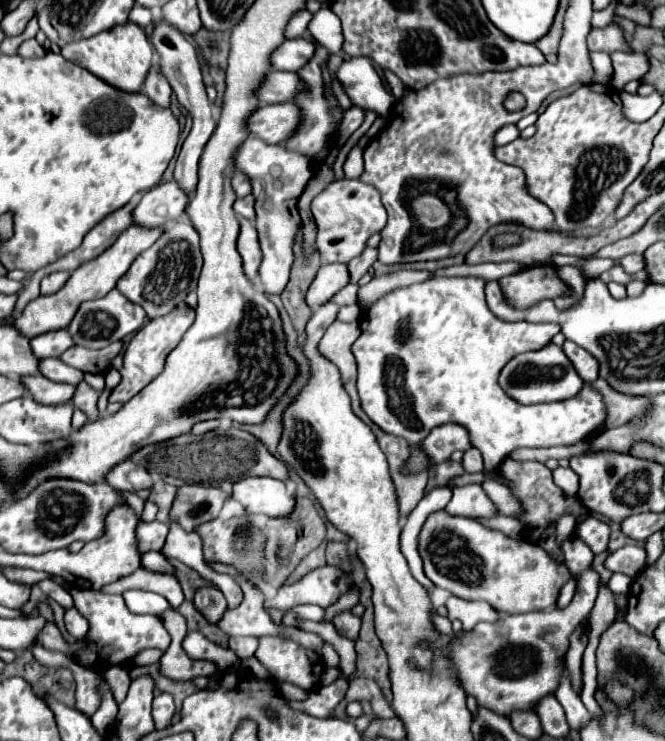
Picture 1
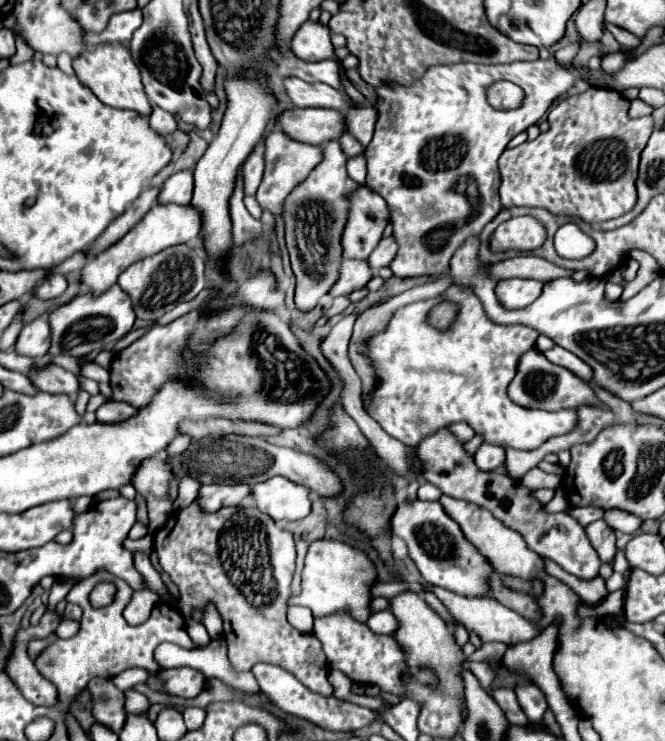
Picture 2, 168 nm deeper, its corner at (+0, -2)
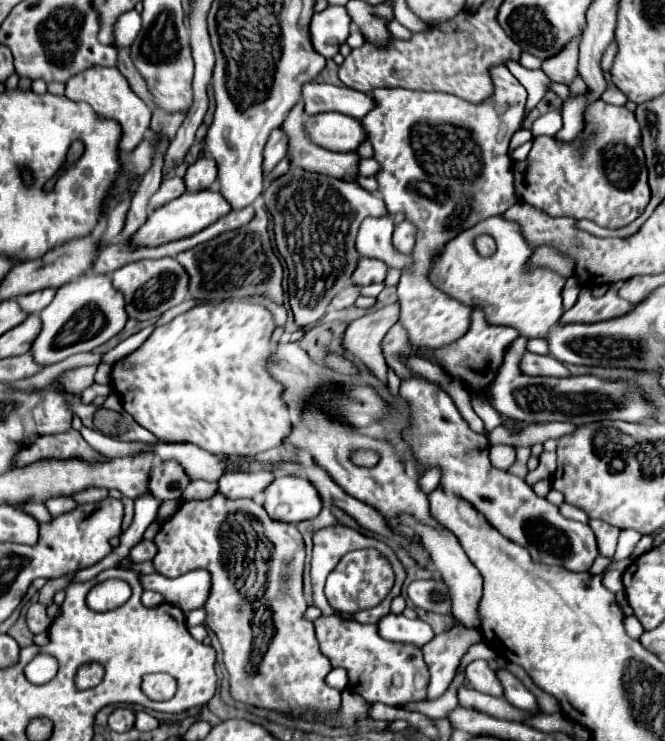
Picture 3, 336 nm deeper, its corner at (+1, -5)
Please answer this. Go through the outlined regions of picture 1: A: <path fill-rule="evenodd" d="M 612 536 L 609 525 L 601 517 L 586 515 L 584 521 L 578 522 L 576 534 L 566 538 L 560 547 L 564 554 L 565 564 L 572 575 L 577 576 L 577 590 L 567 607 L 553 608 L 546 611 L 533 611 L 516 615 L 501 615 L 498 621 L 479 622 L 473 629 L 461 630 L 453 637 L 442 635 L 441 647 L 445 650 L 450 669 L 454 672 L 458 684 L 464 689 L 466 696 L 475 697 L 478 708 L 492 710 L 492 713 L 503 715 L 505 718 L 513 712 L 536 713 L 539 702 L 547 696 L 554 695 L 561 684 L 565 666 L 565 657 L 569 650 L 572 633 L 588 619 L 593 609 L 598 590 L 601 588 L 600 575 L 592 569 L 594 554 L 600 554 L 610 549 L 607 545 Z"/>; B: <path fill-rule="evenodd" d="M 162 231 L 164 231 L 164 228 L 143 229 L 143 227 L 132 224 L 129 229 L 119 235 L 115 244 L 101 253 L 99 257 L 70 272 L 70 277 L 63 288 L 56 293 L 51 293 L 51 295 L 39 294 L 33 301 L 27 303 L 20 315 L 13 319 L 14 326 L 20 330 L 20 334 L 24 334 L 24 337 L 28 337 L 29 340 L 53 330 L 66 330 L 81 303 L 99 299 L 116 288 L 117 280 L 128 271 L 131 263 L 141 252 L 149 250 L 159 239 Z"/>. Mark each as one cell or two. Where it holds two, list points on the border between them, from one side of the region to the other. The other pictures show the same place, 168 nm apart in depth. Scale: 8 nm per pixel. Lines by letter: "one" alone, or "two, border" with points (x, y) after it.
A: two, border (575, 535), (587, 545), (593, 554)
B: one

